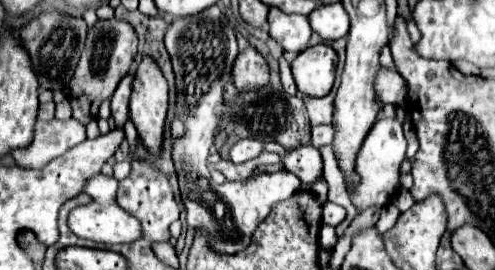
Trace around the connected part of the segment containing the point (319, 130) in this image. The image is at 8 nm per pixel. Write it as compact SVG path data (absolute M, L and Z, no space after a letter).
M332 124L330 125L317 125L311 127L311 142L316 148L322 145L329 145L332 143L335 135L335 129Z

